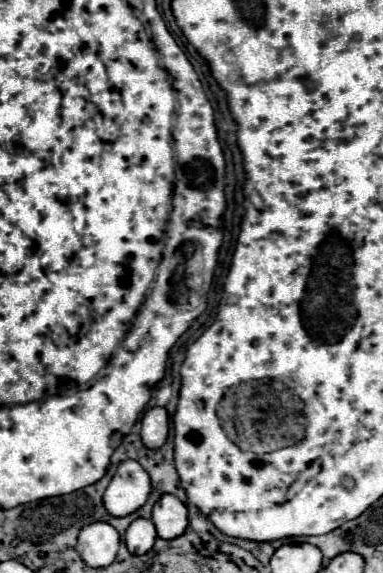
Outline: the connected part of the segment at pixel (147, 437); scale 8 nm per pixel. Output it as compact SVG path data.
M149 408L141 420L141 440L147 448L161 448L169 434L169 414L165 408Z

